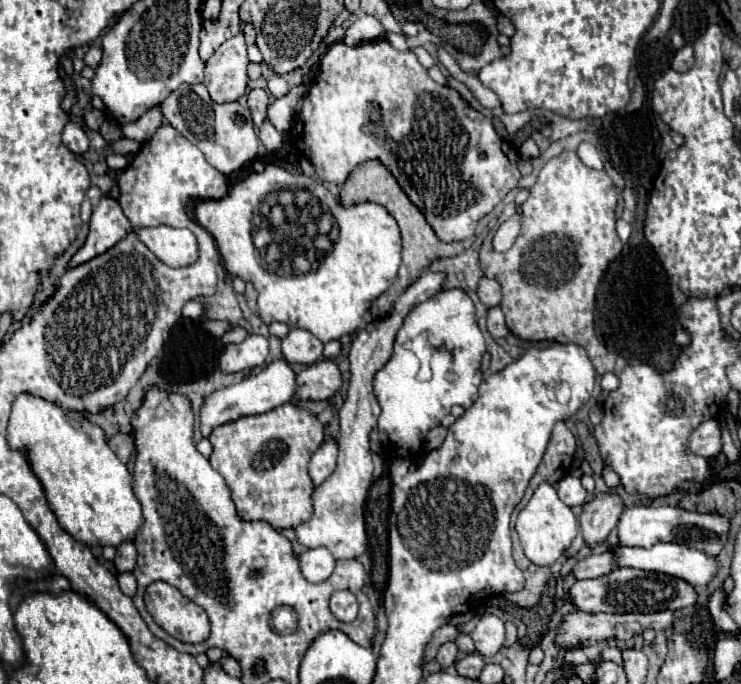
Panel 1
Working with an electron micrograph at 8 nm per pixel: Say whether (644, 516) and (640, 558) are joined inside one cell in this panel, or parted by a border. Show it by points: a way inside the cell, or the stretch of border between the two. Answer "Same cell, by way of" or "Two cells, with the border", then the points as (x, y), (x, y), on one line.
Two cells, with the border (619, 544), (627, 547), (651, 548), (653, 545), (662, 542), (679, 543), (679, 545), (687, 545), (687, 547), (700, 549), (709, 555), (717, 556)

